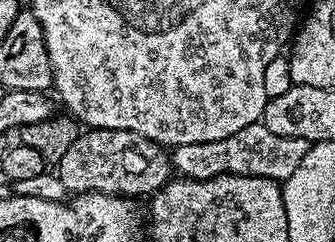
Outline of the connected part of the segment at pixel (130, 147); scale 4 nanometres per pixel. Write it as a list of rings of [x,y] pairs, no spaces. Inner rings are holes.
[[[87,128],[80,131],[73,146],[62,155],[58,162],[59,180],[68,188],[68,193],[82,194],[84,192],[100,192],[110,196],[148,197],[154,195],[169,181],[173,169],[168,151],[164,145],[153,142],[136,132],[129,130],[109,130],[108,128]]]

